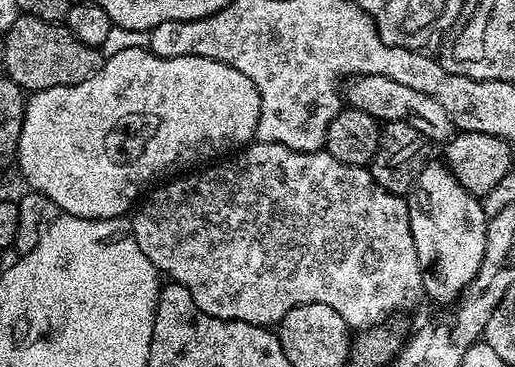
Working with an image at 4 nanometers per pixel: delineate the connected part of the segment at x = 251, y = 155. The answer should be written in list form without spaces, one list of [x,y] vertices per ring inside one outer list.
[[[253,142],[242,147],[237,154],[238,156],[234,160],[222,159],[220,162],[210,163],[202,172],[181,176],[178,180],[163,185],[162,188],[154,187],[148,193],[149,201],[147,201],[147,196],[144,203],[131,216],[133,237],[135,242],[139,242],[139,250],[143,250],[143,254],[147,254],[147,258],[151,258],[158,273],[165,275],[166,272],[172,283],[183,285],[191,294],[191,298],[195,298],[195,306],[199,306],[199,310],[203,310],[203,314],[248,324],[277,326],[295,306],[322,304],[331,306],[331,310],[338,312],[350,329],[364,330],[384,325],[388,321],[385,320],[388,316],[393,316],[396,312],[403,311],[404,308],[413,308],[417,304],[417,299],[422,299],[421,267],[415,254],[415,238],[411,238],[408,203],[402,197],[391,194],[387,190],[383,190],[383,186],[376,184],[368,167],[344,164],[331,158],[329,153],[324,150],[320,152],[290,152],[289,148],[282,144]]]

